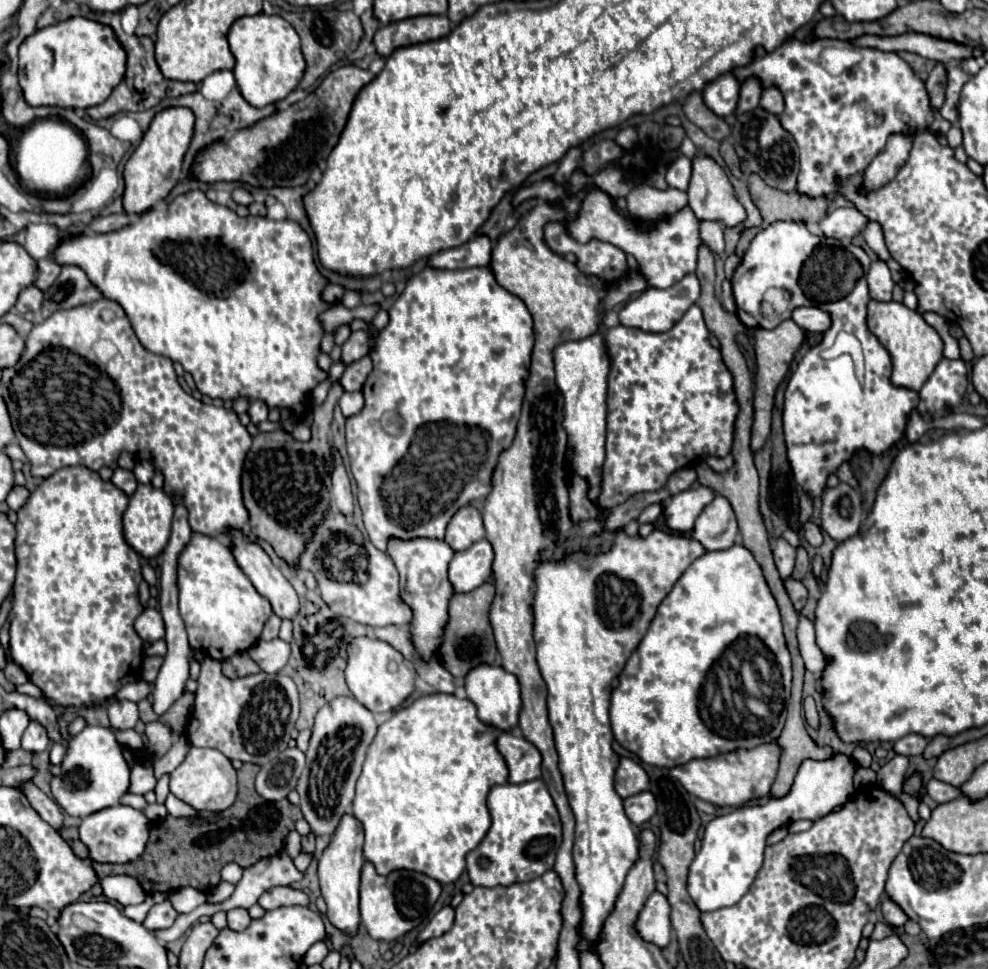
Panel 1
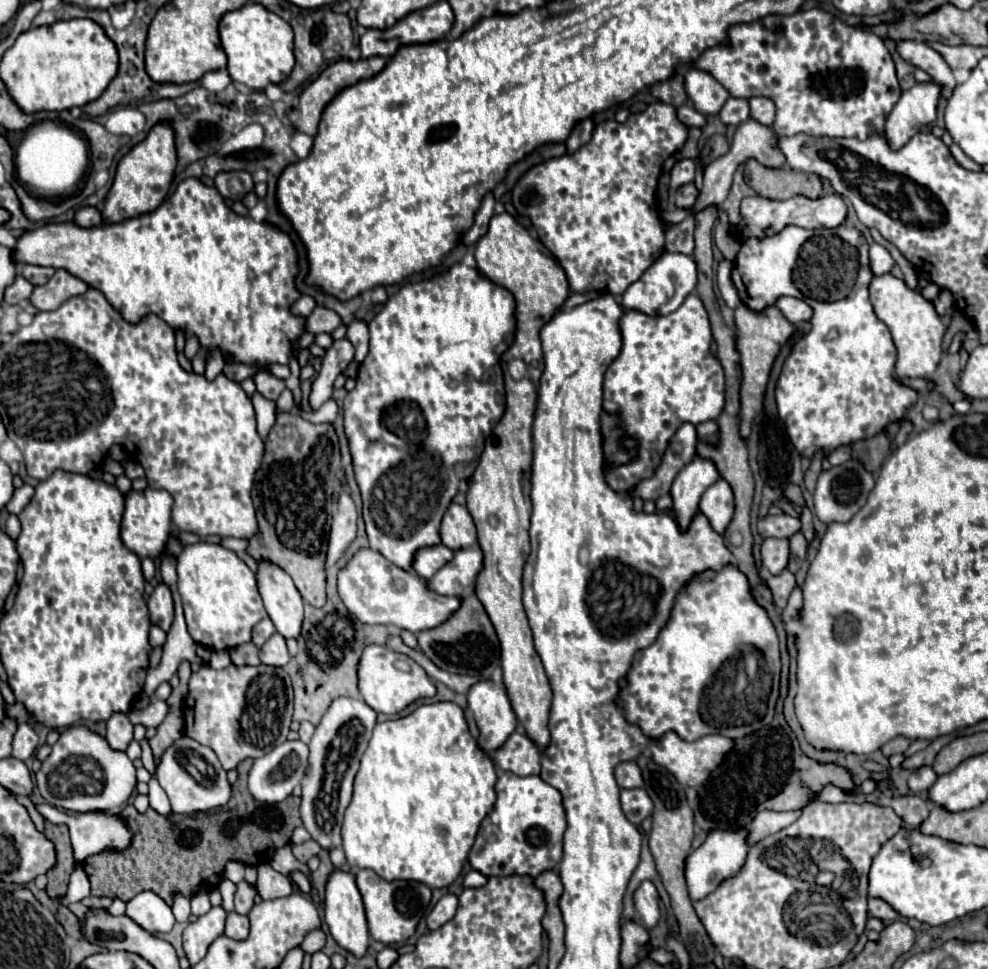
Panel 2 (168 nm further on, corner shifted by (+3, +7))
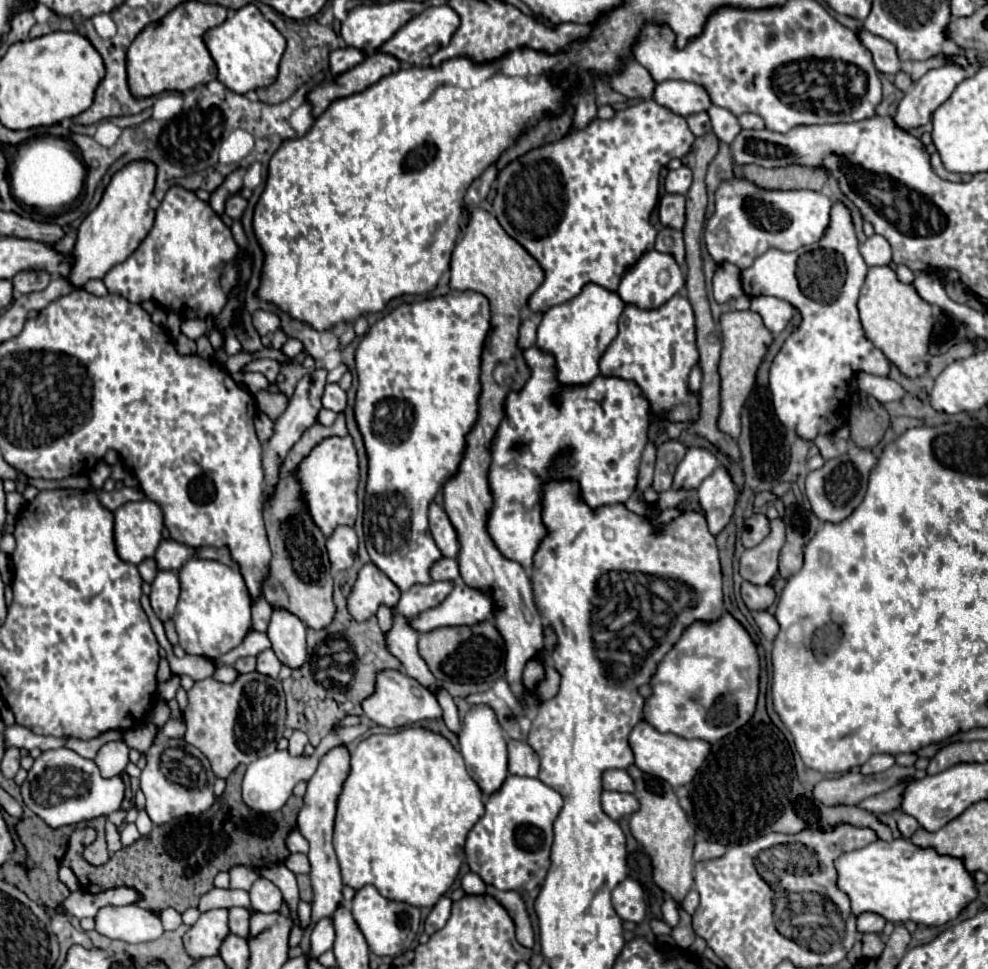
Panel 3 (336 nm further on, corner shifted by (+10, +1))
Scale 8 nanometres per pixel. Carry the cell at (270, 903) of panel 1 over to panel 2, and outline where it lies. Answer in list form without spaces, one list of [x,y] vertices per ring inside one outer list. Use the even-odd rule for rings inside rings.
[[[259,864],[257,872],[259,872],[257,892],[263,900],[273,900],[273,898],[283,898],[293,894],[293,886],[289,878],[273,870],[269,864]]]

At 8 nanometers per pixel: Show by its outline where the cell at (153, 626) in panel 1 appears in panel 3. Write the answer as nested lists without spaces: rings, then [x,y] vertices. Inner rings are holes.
[[[158,572],[152,582],[150,604],[160,622],[166,622],[172,618],[172,614],[176,610],[178,594],[180,594],[178,574],[176,572]]]

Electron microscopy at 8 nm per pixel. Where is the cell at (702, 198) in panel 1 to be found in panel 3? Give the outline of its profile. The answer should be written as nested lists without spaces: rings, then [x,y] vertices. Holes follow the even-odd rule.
[[[664,194],[658,204],[658,214],[660,222],[670,228],[682,230],[684,226],[684,208],[686,208],[686,198],[680,194]]]

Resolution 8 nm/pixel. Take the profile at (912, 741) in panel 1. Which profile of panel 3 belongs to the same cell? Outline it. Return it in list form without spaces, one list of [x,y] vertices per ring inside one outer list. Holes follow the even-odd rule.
[[[874,754],[864,766],[862,766],[862,774],[874,774],[874,772],[884,772],[890,766],[894,766],[894,756],[890,754]]]

